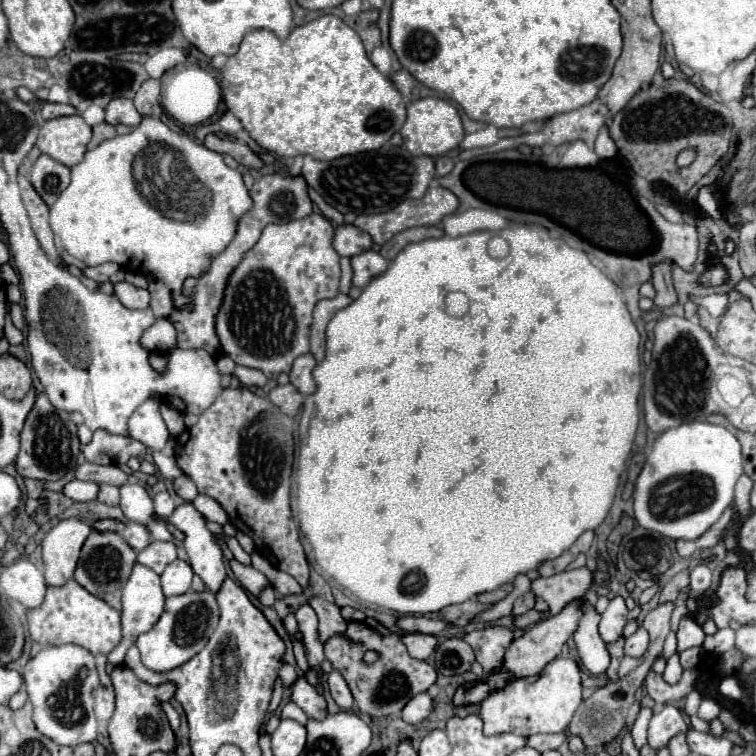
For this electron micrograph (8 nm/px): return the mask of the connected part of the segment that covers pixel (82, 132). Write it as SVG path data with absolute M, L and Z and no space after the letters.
M60 116L44 122L36 146L42 154L66 164L68 168L82 162L92 128L78 116Z

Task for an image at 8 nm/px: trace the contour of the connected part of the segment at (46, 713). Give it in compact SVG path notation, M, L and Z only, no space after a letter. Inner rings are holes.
M62 644L62 646L48 646L40 650L24 670L24 684L30 696L30 702L34 706L34 724L40 734L54 740L60 746L76 746L84 742L96 740L98 722L94 716L94 690L98 688L98 672L94 664L94 656L74 644ZM68 690L78 692L82 706L84 706L84 718L80 722L74 722L70 726L70 706L66 714L66 702L68 702Z

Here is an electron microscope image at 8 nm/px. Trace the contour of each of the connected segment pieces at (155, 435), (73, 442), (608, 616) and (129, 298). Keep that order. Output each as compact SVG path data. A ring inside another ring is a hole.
M146 400L136 408L128 420L128 434L146 444L150 450L164 450L170 432L160 416L158 402Z
M38 394L36 404L32 412L26 418L24 430L20 434L20 454L16 458L16 472L22 478L34 478L34 480L60 480L66 476L66 472L74 470L78 454L80 454L80 442L76 434L76 426L68 418L68 414L60 414L60 410L54 410L46 398L46 394Z
M612 598L608 608L602 614L600 628L598 628L600 636L606 644L614 644L618 638L622 638L626 616L628 616L628 610L626 610L624 600L622 598Z
M130 282L114 284L114 294L126 308L148 308L150 304L150 292L146 288L136 288Z

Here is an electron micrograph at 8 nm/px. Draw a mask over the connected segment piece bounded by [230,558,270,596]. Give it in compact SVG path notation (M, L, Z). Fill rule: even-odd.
M236 558L230 560L230 568L232 568L236 580L242 584L242 588L248 590L248 592L254 594L254 596L258 596L260 590L262 590L266 584L270 584L268 578L266 578L262 572L258 572L258 570L252 568L252 566L240 564Z

